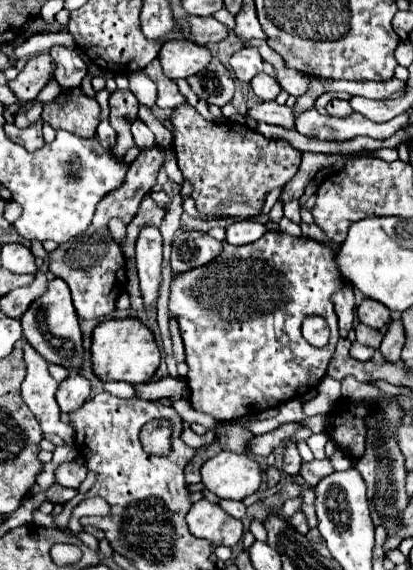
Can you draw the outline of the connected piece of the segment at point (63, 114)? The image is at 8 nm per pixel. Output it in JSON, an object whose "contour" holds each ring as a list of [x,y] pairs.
{"contour":[[[76,87],[72,93],[74,97],[70,97],[70,105],[44,105],[42,121],[56,131],[64,129],[76,137],[90,139],[96,135],[96,127],[100,125],[100,105],[86,97],[80,87]]]}

